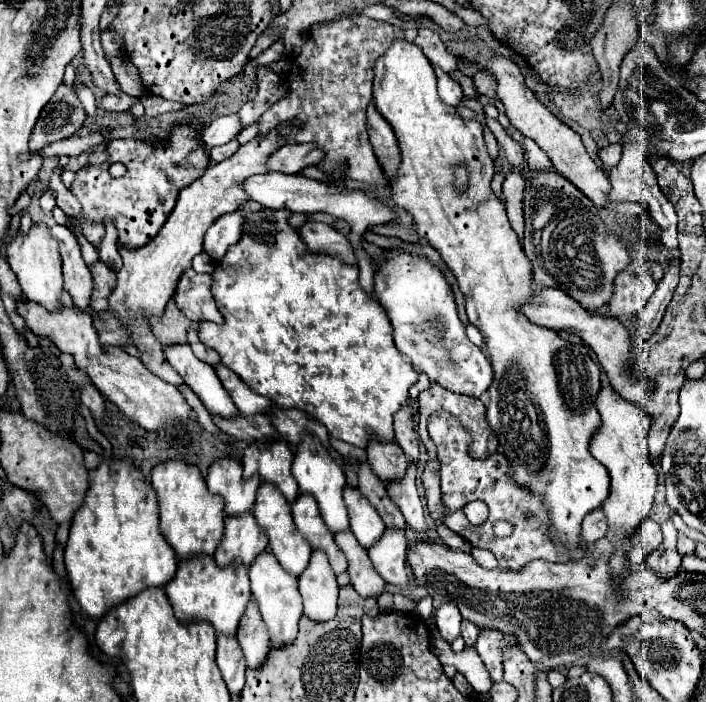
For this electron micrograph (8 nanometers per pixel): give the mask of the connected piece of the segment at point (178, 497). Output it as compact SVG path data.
M167 460L157 464L151 470L151 482L159 496L161 508L161 530L167 542L175 548L177 558L191 558L195 554L213 556L217 544L223 538L223 498L215 496L207 490L205 478L197 470L197 466L187 464L183 460Z

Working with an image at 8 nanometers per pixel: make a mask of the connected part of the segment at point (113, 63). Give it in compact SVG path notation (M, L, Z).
M112 57L107 60L110 64L112 72L120 86L120 89L126 94L140 98L145 93L142 81L140 79L137 68L131 63L128 66L126 58Z

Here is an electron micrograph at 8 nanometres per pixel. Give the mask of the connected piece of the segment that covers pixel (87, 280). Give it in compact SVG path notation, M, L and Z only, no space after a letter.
M53 226L51 228L53 238L59 242L61 258L63 258L63 278L65 278L65 290L71 294L73 304L81 310L89 308L91 292L93 292L93 278L83 262L81 246L73 232L65 226Z

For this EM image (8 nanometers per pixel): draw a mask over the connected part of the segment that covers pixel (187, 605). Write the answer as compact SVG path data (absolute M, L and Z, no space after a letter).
M215 558L187 560L187 564L177 564L177 572L171 578L171 584L167 584L165 592L171 600L175 616L181 622L207 620L215 626L217 632L235 634L251 596L248 567L240 562L220 568L215 564Z

